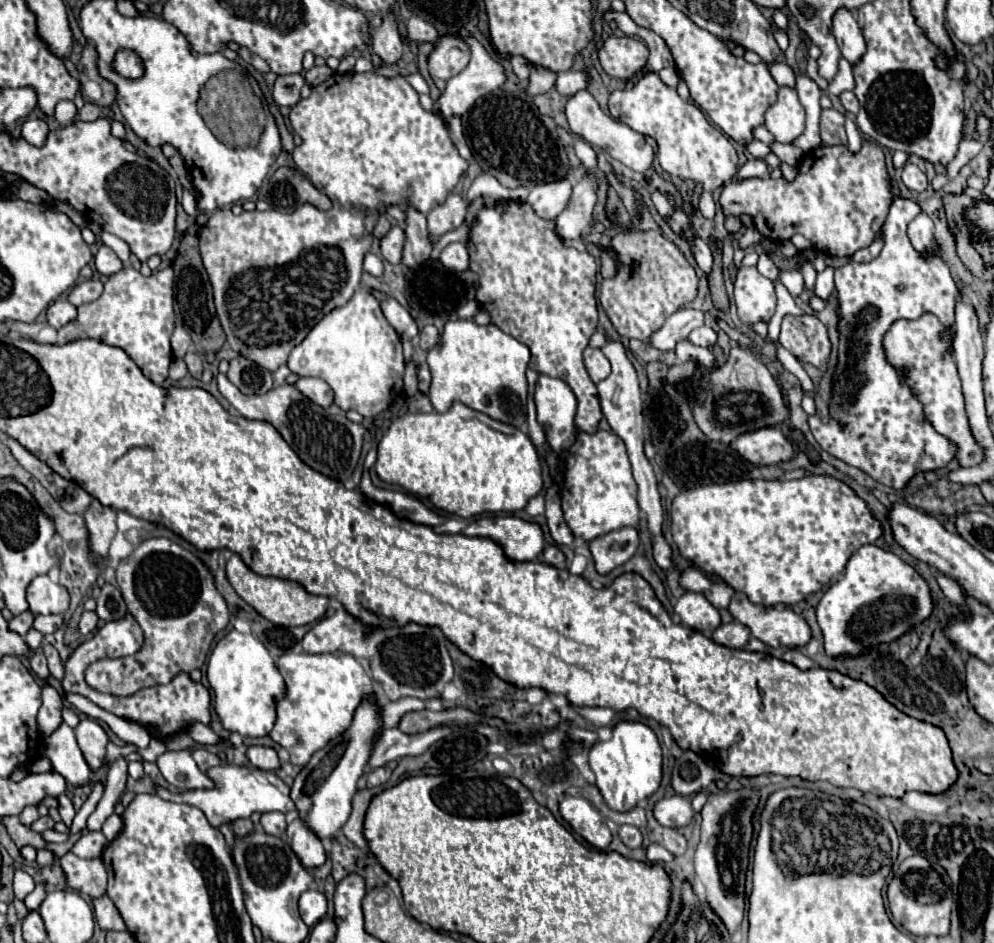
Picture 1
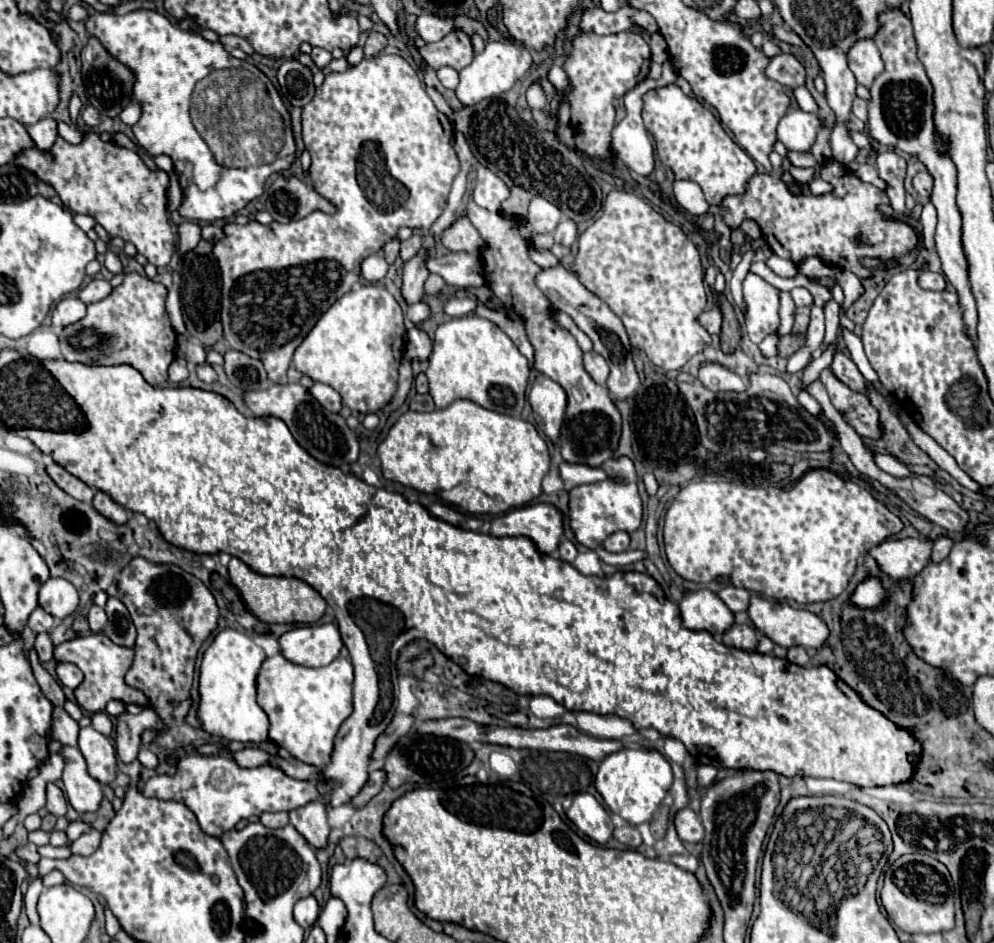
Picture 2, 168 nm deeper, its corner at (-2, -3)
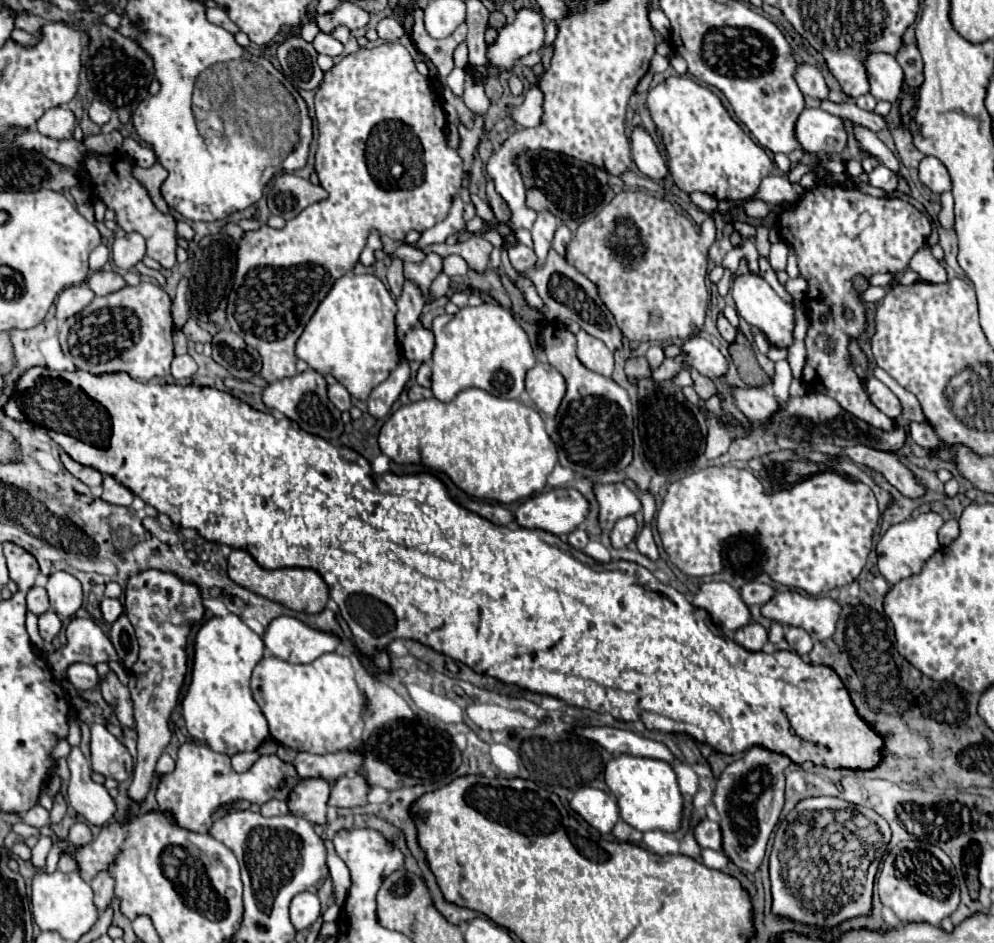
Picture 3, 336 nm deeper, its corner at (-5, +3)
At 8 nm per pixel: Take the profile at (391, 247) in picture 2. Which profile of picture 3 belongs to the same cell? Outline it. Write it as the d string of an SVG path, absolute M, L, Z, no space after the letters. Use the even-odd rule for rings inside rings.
M400 259L392 261L392 265L386 271L386 279L388 279L390 293L398 299L402 293L402 287L404 287L404 275L402 275L402 261Z

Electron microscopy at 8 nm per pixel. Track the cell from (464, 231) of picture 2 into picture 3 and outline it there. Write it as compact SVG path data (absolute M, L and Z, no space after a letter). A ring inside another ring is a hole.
M470 237L462 243L456 243L456 245L446 245L446 243L440 243L440 245L430 245L430 251L432 253L438 253L440 257L448 257L452 253L460 255L468 267L476 273L486 273L486 269L490 267L490 253L492 253L492 243L486 241L484 237Z

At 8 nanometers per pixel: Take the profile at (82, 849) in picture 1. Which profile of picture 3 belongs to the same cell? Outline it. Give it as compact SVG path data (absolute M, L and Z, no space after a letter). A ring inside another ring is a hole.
M78 821L78 823L74 823L72 827L70 827L70 833L68 833L68 841L72 843L72 845L88 845L90 841L92 841L92 831L90 831L90 827L86 825L86 823L82 823L82 821Z

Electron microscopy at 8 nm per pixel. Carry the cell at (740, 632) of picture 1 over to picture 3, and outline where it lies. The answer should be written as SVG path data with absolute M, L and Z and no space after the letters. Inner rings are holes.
M750 623L750 625L736 631L734 641L754 653L754 651L760 651L764 647L764 643L768 641L768 631L758 623Z

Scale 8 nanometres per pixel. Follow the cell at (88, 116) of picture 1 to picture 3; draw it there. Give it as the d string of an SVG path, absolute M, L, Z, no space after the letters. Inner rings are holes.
M94 101L94 103L90 105L90 109L88 109L88 115L90 115L90 119L92 119L96 125L104 125L104 123L110 121L112 111L110 111L110 107L104 105L102 101Z

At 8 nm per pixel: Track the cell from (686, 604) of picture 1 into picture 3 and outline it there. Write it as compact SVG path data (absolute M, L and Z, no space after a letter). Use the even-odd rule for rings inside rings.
M712 581L704 583L692 601L696 607L706 609L714 623L720 623L720 629L732 637L732 633L748 623L752 623L752 615L748 605L742 601L740 593L724 583Z

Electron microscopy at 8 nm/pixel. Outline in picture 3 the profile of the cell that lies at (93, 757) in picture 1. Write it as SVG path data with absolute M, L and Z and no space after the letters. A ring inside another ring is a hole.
M94 723L90 731L92 731L90 741L92 769L104 777L116 779L118 783L130 779L134 771L134 759L130 751L124 747L124 743L118 741L104 725Z

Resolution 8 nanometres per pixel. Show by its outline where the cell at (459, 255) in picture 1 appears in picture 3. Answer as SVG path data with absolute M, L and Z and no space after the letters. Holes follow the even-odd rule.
M402 243L402 245L398 245L398 247L390 253L390 257L392 257L392 259L402 259L402 261L414 261L414 263L418 263L418 261L422 261L422 259L426 257L426 253L414 249L414 247L406 245L406 243Z

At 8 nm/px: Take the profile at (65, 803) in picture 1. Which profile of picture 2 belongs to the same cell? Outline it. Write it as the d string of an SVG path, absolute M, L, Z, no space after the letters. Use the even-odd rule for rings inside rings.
M47 783L47 805L45 807L55 817L65 817L67 815L69 803L67 803L63 791L55 783Z

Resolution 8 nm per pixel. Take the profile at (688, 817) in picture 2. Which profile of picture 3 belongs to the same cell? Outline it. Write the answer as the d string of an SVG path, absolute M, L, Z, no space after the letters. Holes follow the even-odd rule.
M706 819L696 827L696 841L704 847L704 849L714 849L714 851L722 851L722 833L720 833L720 825Z

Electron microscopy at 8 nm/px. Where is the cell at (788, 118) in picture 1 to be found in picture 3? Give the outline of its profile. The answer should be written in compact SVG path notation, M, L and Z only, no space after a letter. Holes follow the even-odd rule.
M804 109L796 123L796 139L806 153L836 157L848 143L844 121L824 109Z

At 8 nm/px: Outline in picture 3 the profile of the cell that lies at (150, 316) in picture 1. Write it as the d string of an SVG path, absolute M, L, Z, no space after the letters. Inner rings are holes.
M142 281L136 287L94 297L94 301L78 315L64 321L58 331L62 351L78 359L76 367L92 375L104 373L128 373L136 381L150 381L152 377L170 375L170 363L174 359L172 349L172 315L168 293L150 281Z

